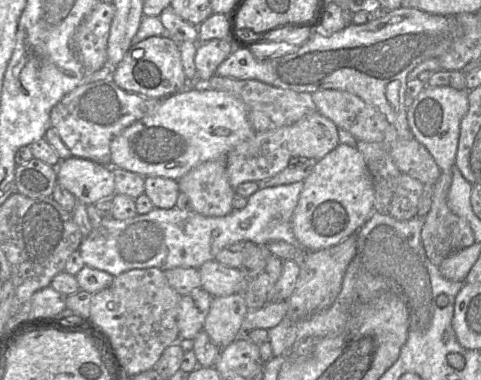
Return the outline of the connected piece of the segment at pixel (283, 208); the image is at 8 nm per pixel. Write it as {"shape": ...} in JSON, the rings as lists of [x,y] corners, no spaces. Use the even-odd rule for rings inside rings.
{"shape":[[[303,181],[260,188],[247,198],[247,205],[243,209],[233,209],[229,214],[221,217],[203,216],[192,209],[153,207],[146,214],[137,214],[125,220],[116,220],[112,217],[103,218],[100,226],[94,228],[87,237],[83,238],[79,252],[86,266],[103,270],[114,277],[131,269],[154,267],[165,271],[174,267],[199,268],[205,262],[214,260],[224,247],[240,241],[251,241],[257,245],[266,246],[271,241],[281,240],[306,253],[292,231],[292,215],[302,189]]]}

